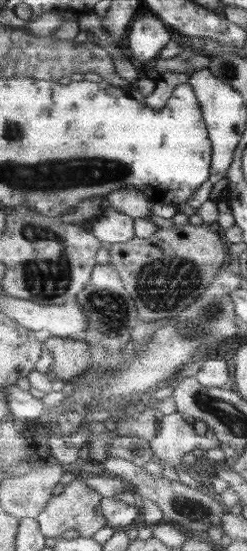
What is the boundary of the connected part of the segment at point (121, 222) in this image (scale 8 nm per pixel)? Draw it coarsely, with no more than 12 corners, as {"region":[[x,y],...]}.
{"region":[[113,207],[94,221],[92,232],[110,244],[138,236],[136,220]]}

